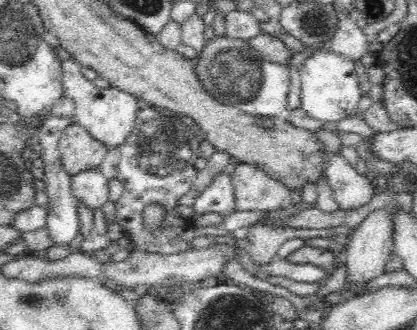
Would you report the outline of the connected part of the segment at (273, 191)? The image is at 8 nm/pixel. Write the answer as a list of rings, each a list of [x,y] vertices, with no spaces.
[[[239,163],[229,173],[239,210],[272,212],[292,204],[293,190],[260,168]]]

